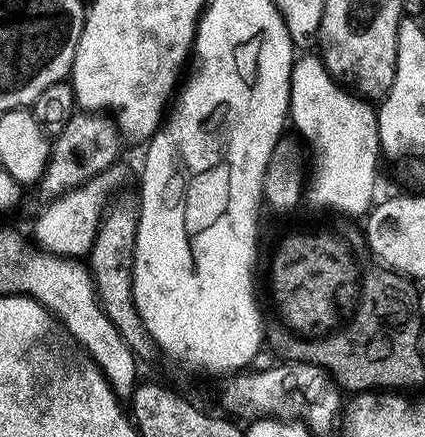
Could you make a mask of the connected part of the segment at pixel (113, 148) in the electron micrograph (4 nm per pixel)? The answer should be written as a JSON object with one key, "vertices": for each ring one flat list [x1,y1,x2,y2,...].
{"vertices":[[88,110,78,111,69,119,67,126,63,126,63,130,56,133,39,188,47,194,46,197,54,198,76,185,85,183,92,176,118,163,117,155,121,152,121,144,123,145,123,137,108,115]]}

